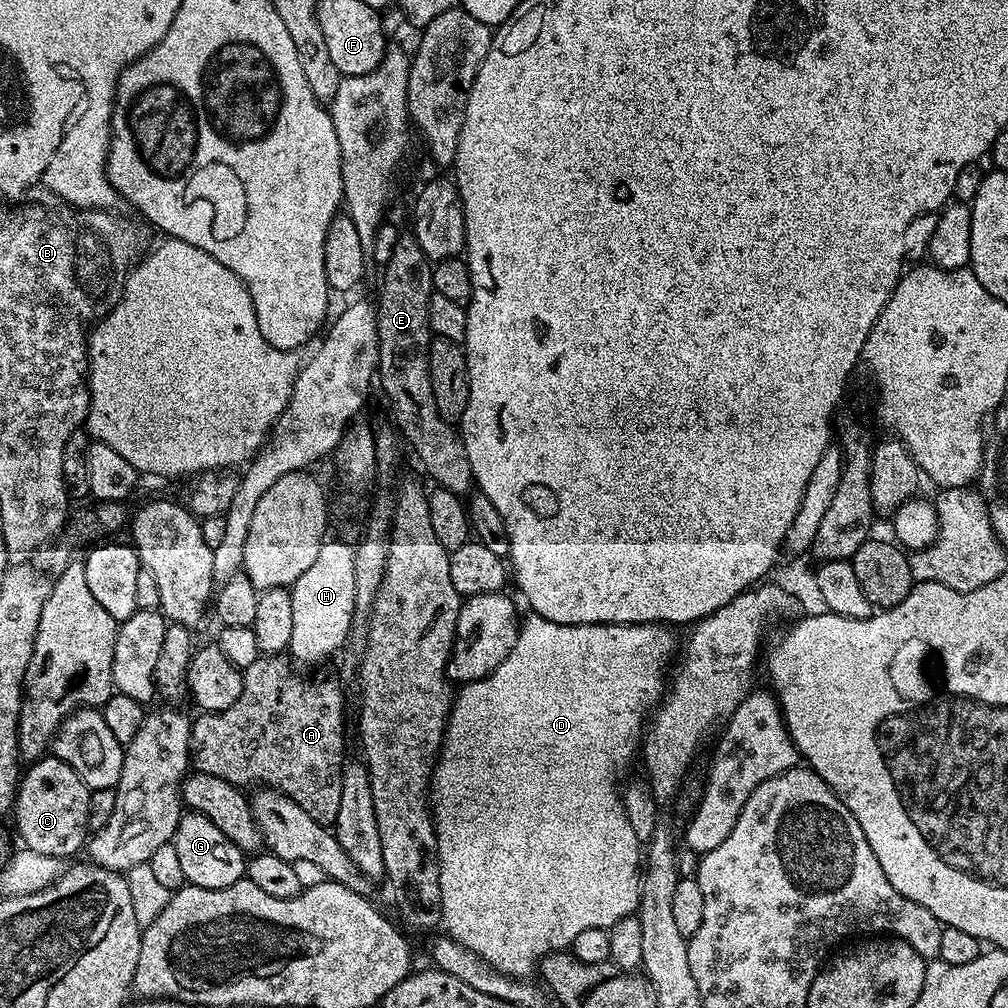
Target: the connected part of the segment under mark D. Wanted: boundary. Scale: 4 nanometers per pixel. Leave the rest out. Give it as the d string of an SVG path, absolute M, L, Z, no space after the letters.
M535 614L529 615L529 617L529 620L525 619L521 623L518 642L514 642L514 650L510 650L506 662L502 662L502 666L498 666L488 676L482 677L481 680L463 685L455 693L452 701L452 712L448 715L448 727L444 729L444 745L440 747L440 754L436 758L436 767L432 769L432 779L430 781L430 792L434 797L434 819L436 822L436 861L440 864L438 882L442 890L442 914L440 918L443 931L455 938L462 946L466 946L466 950L481 956L490 966L494 966L494 970L513 978L531 977L537 971L540 961L549 956L551 952L563 952L571 949L574 938L578 938L578 934L582 934L582 930L612 928L622 918L633 915L639 909L640 881L642 879L642 841L634 834L634 829L626 818L624 801L618 791L618 785L621 783L620 775L631 766L632 759L635 756L637 759L638 753L641 751L646 717L665 695L666 676L664 680L664 671L668 668L668 659L675 652L677 655L678 652L678 640L676 644L676 636L672 633L675 631L663 624L559 624Z

